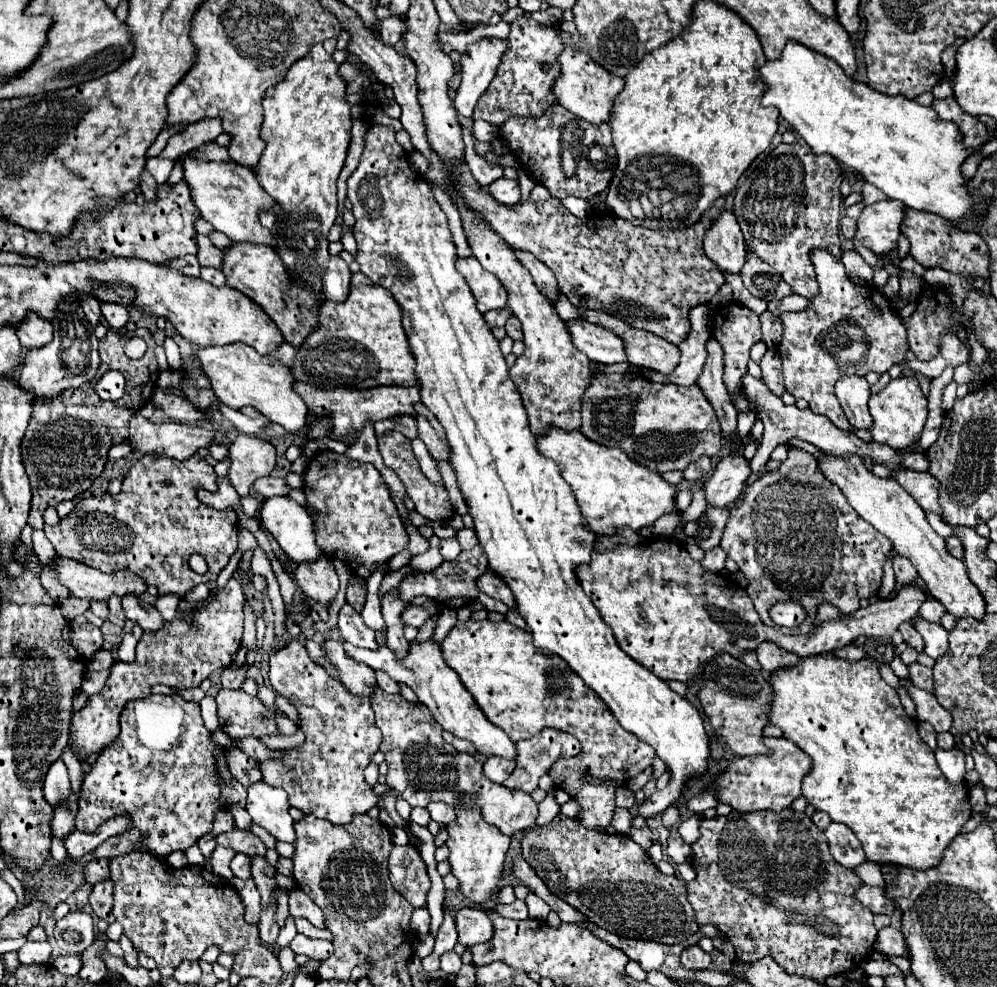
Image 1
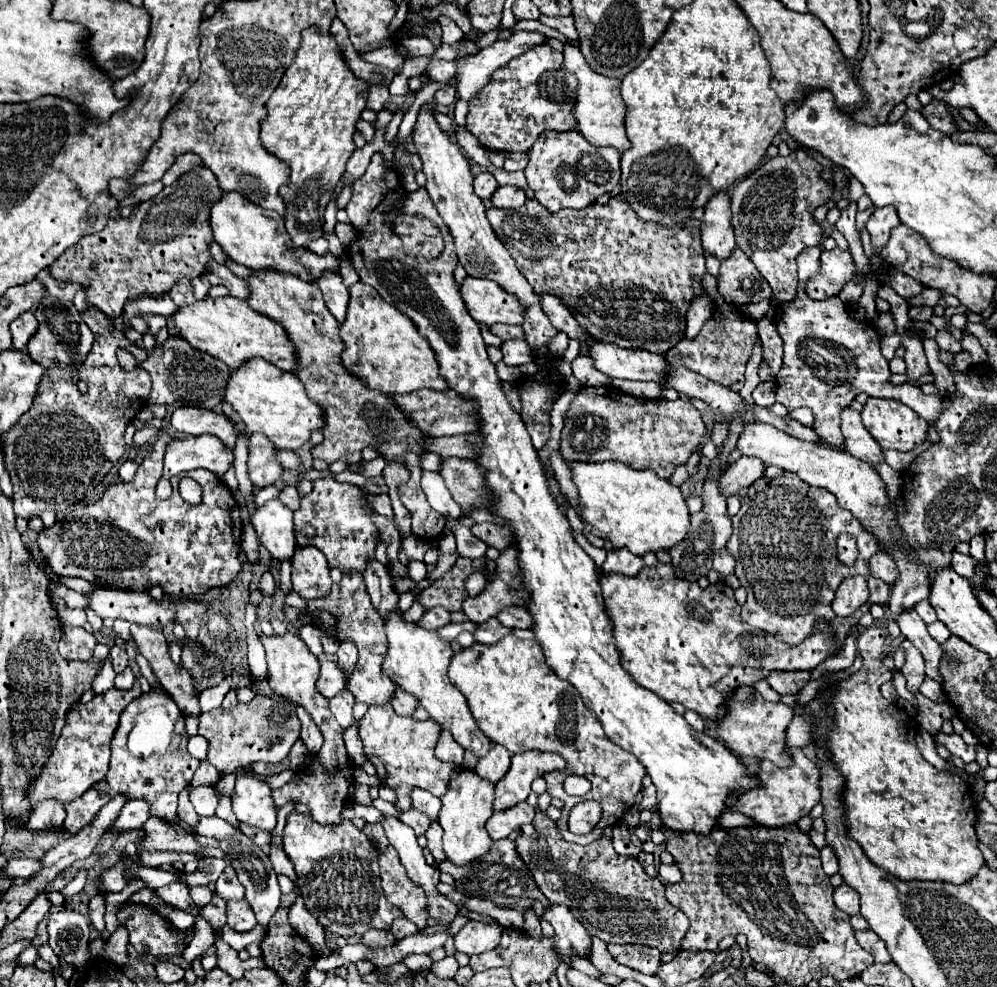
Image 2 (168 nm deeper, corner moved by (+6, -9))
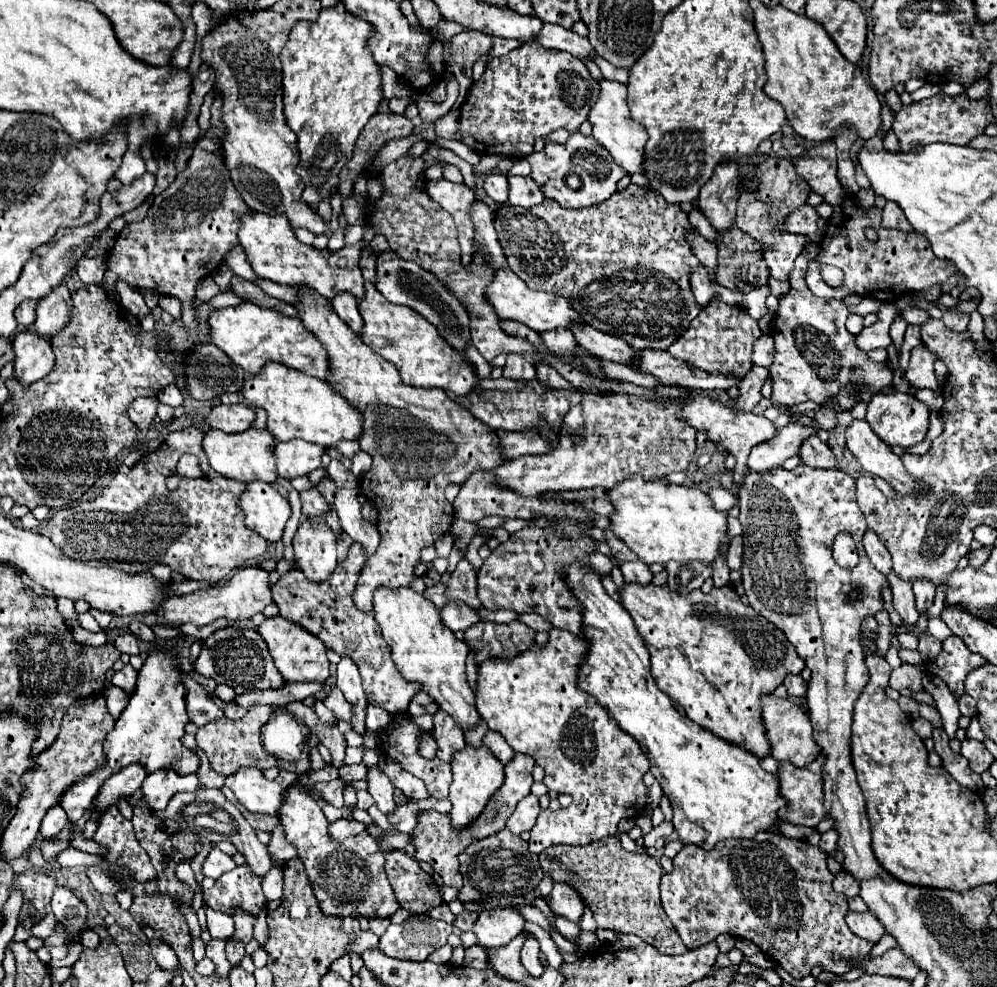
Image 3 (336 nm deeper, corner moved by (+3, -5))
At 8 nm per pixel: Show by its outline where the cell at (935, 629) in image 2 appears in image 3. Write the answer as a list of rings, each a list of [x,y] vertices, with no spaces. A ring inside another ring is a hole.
[[[931,617],[929,619],[929,633],[937,637],[939,641],[945,641],[951,635],[951,629],[941,621],[941,617]]]

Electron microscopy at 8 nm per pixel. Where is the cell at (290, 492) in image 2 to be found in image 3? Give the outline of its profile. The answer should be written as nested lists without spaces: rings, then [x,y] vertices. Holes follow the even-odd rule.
[[[315,487],[299,491],[299,495],[301,495],[301,505],[303,505],[303,517],[317,517],[317,515],[325,515],[329,511],[327,501]]]

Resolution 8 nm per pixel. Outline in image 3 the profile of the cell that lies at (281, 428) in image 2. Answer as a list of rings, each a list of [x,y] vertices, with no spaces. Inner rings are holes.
[[[269,361],[263,367],[263,373],[245,379],[241,393],[249,407],[267,411],[267,431],[277,441],[303,439],[321,447],[333,447],[339,439],[353,441],[361,435],[361,413],[347,405],[347,401],[337,395],[327,381],[295,373],[295,369],[287,369],[285,365]]]

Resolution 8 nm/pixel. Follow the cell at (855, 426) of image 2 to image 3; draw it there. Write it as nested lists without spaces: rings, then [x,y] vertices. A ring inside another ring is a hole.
[[[855,419],[847,431],[847,449],[859,459],[861,467],[877,477],[883,477],[897,493],[911,493],[915,489],[923,489],[923,485],[915,483],[911,475],[905,471],[901,457],[891,451],[885,441],[875,437],[875,431],[869,429],[865,419]]]

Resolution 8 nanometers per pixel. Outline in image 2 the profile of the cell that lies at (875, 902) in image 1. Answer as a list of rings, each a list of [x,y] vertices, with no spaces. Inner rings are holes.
[[[840,885],[834,889],[834,903],[840,911],[848,913],[848,915],[856,915],[860,911],[860,899],[858,899],[858,893],[848,887],[848,885]]]

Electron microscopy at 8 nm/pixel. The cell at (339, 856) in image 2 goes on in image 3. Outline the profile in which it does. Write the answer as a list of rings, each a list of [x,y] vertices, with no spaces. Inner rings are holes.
[[[301,785],[289,787],[287,801],[279,809],[279,813],[287,841],[297,849],[297,857],[305,865],[307,879],[311,881],[315,899],[319,901],[319,907],[325,915],[333,915],[339,919],[361,915],[369,921],[371,917],[389,919],[399,909],[399,903],[383,869],[385,859],[381,847],[367,831],[361,831],[359,835],[347,839],[345,849],[343,841],[337,841],[329,835],[329,821],[323,815],[319,801],[309,797]]]

